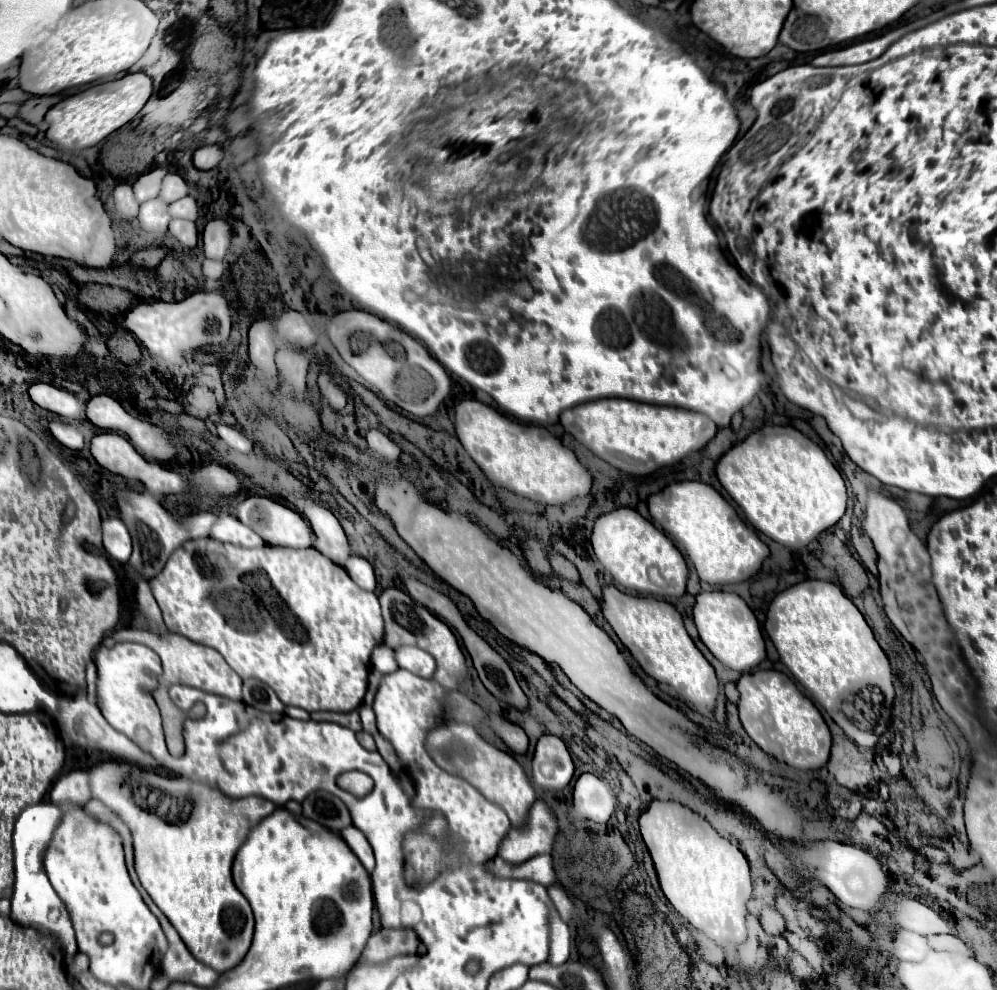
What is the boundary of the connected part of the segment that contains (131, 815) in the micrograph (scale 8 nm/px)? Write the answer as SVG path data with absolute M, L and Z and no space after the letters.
M107 760L87 770L91 784L91 798L101 800L111 812L125 820L135 848L135 870L143 888L149 892L153 902L169 918L187 944L189 952L203 964L217 968L219 972L233 970L247 954L253 940L253 912L247 898L235 888L231 878L231 864L245 842L247 832L269 816L277 806L261 796L229 798L221 790L201 786L201 782L185 776L165 776L155 770L145 770L131 762Z

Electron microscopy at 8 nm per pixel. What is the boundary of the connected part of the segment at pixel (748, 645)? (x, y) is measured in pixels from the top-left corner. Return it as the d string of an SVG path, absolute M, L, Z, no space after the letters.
M701 592L697 594L697 604L693 606L693 620L703 644L727 668L749 672L765 660L765 640L759 622L741 596L733 592Z

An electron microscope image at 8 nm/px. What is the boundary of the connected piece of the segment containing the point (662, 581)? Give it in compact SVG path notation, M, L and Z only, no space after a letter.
M617 508L595 520L591 534L593 552L605 570L613 576L613 582L633 590L641 596L679 598L685 594L687 562L675 544L649 520L645 520L633 508Z

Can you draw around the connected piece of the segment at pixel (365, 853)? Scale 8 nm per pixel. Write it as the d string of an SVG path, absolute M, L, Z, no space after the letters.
M347 826L345 830L341 830L341 836L349 844L349 848L357 854L361 864L371 872L375 868L375 858L373 858L373 850L371 850L367 838L363 836L363 832L357 830L355 826Z

